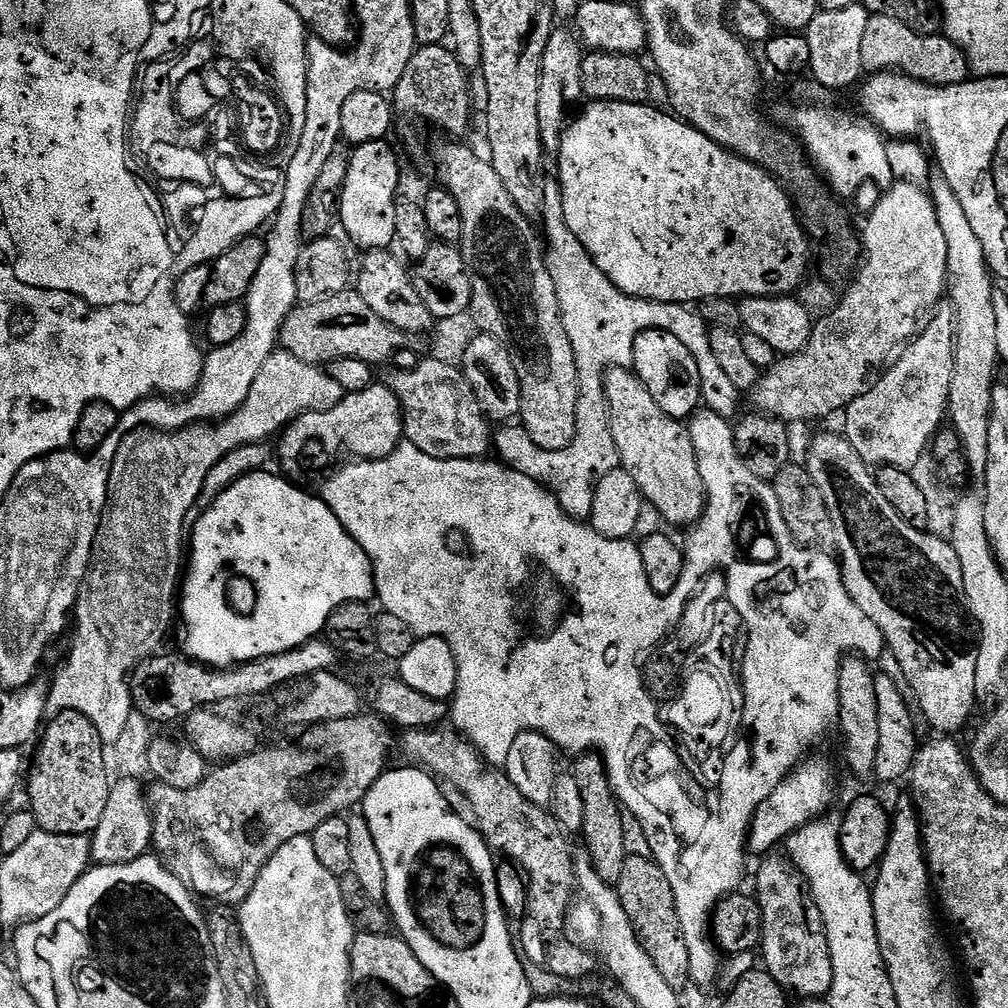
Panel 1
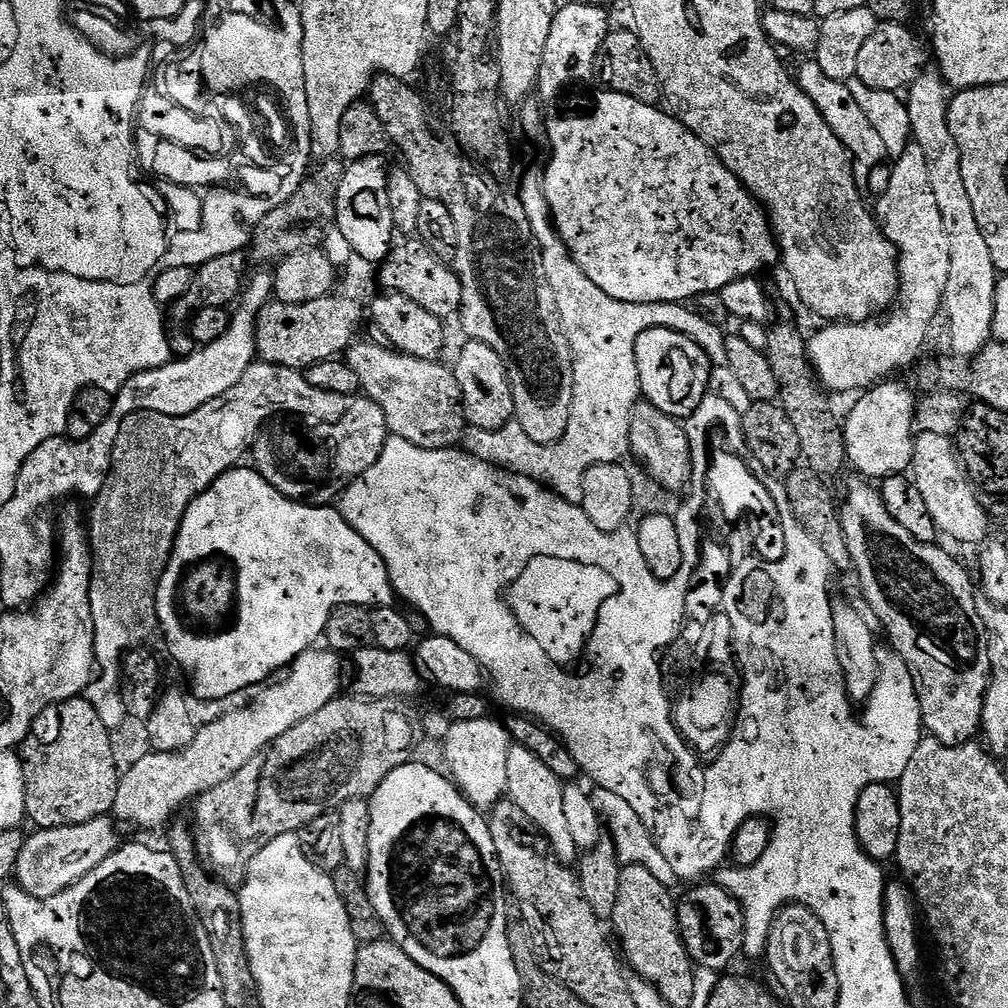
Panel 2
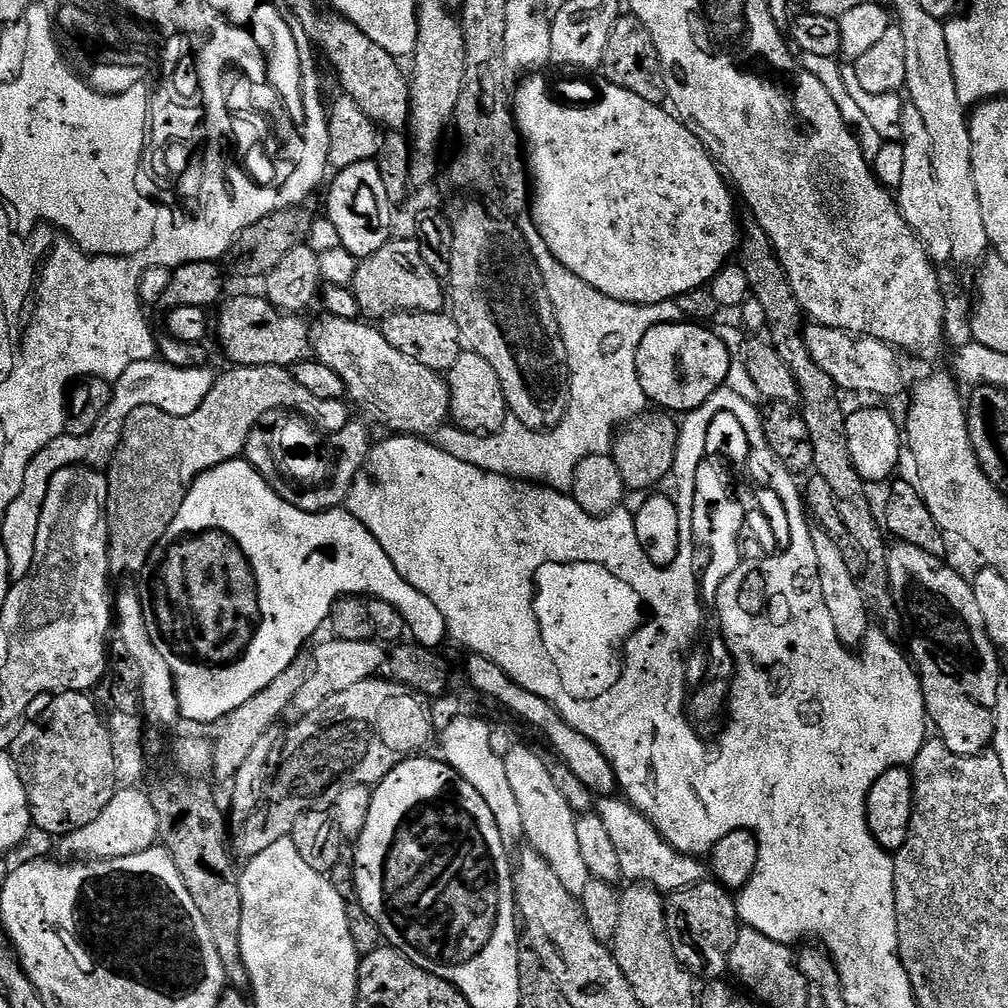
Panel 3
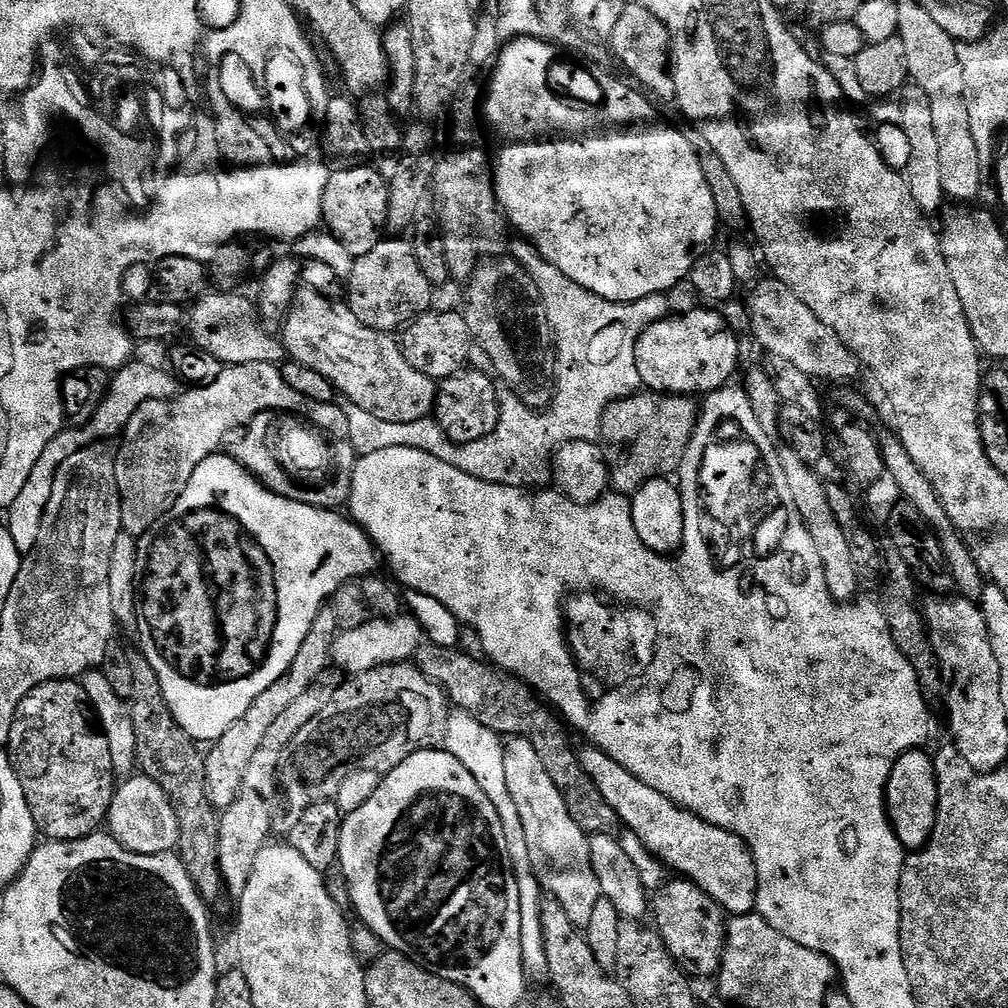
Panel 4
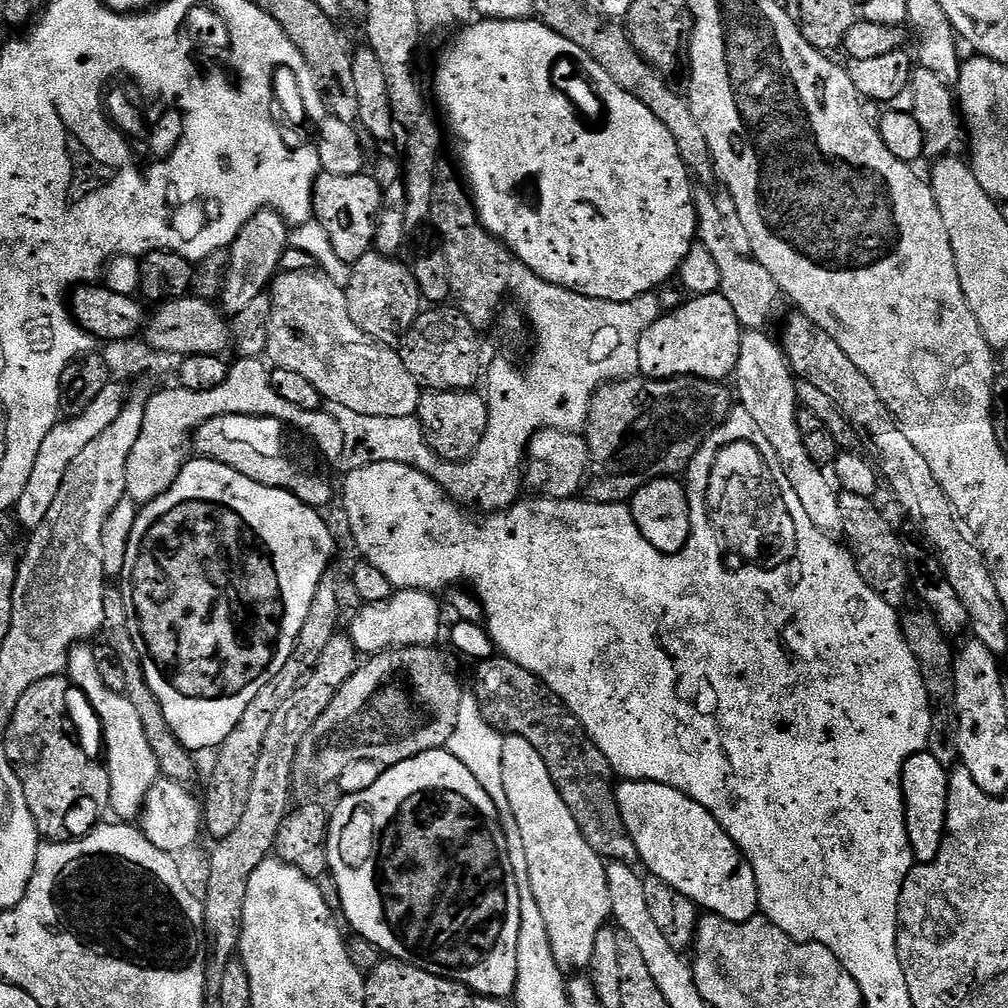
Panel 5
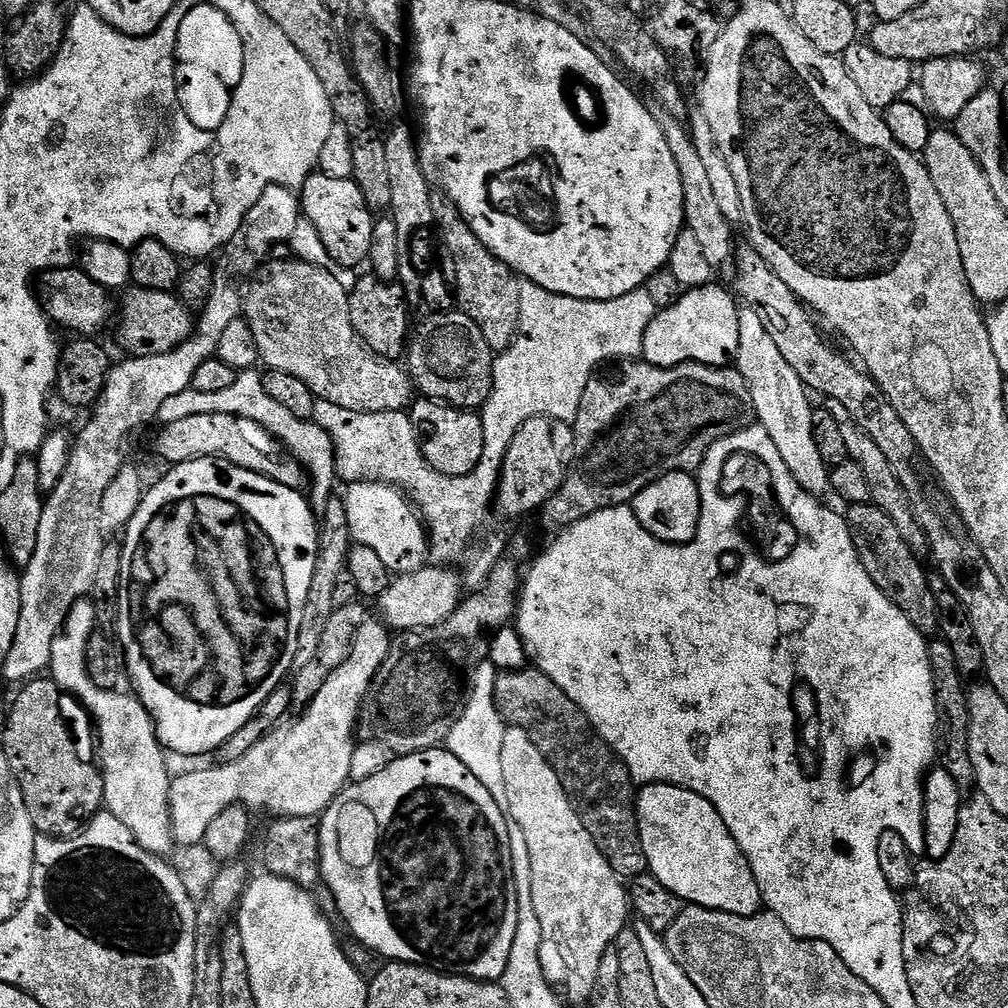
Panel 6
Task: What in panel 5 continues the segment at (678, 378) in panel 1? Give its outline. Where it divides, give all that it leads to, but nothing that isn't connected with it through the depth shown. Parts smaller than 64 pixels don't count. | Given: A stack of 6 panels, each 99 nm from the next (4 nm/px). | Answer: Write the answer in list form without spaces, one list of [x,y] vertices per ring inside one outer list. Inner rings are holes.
[[[719,292],[709,296],[692,296],[678,310],[664,312],[660,319],[654,322],[642,334],[638,342],[639,375],[649,380],[672,380],[676,376],[697,376],[703,380],[727,381],[736,371],[738,354],[740,353],[740,338],[742,329],[730,302]]]

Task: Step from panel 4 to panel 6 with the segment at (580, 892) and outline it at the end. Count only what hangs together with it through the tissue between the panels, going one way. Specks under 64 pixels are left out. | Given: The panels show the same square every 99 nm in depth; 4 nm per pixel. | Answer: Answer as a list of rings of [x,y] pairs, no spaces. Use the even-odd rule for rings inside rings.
[[[509,727],[505,730],[502,741],[502,779],[506,781],[506,795],[510,801],[507,815],[518,822],[530,849],[534,911],[542,925],[542,970],[548,985],[556,989],[569,1005],[587,1005],[594,994],[594,981],[598,979],[602,954],[615,945],[618,934],[622,934],[622,930],[630,924],[630,901],[625,881],[616,875],[610,862],[606,862],[602,850],[598,850],[594,838],[590,838],[590,830],[582,826],[582,818],[574,810],[566,790],[562,790],[558,774],[554,774],[550,762],[546,762],[542,750],[534,746],[526,730]]]

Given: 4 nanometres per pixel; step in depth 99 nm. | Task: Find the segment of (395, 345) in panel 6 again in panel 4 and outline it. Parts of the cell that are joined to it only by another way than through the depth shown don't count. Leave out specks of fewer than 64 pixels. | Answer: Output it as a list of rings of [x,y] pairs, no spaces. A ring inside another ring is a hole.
[[[381,238],[370,254],[355,257],[346,281],[346,303],[354,318],[358,318],[362,326],[370,326],[370,330],[389,334],[429,311],[433,307],[432,292],[434,285],[422,274],[411,243],[404,238]]]

